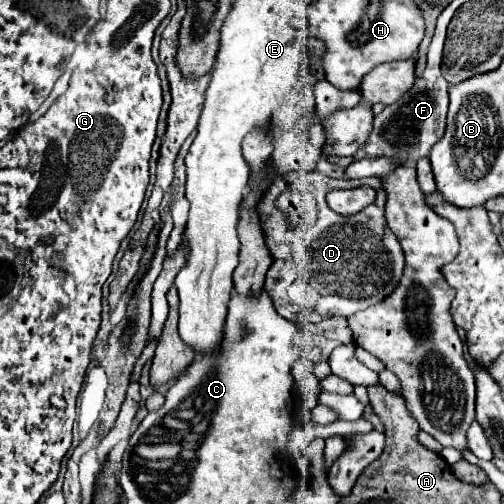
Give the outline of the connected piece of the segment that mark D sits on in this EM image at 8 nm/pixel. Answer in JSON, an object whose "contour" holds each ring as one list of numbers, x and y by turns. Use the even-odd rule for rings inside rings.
{"contour":[[313,171,313,179,315,183,317,180,317,189,314,187,313,191,317,192,315,199,319,203,319,217,317,223,309,229,285,231,283,215,275,207,275,199,279,195,277,181,265,193,263,203,259,203,257,213,263,227,263,237,273,259,267,271,265,291,269,293,277,313,279,307,283,309,283,303,289,303,297,307,297,317,303,311,303,307,307,311,311,309,311,321,321,321,333,315,351,317,353,313,383,301,395,291,403,275,405,257,397,237,385,223,385,209,383,209,385,191,379,179,367,177,367,179,343,181,343,179,323,177,317,171],[361,185,369,185,377,191,377,199,361,213,343,217,327,207,325,195,329,193,329,189,345,189,345,187,361,187]]}

